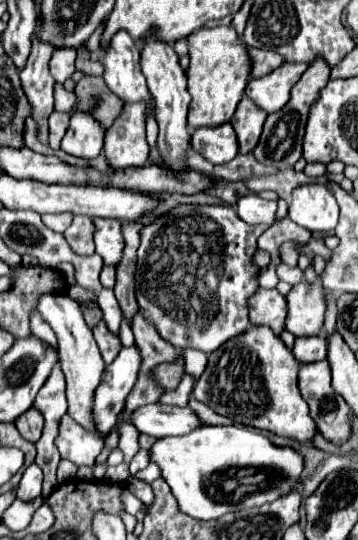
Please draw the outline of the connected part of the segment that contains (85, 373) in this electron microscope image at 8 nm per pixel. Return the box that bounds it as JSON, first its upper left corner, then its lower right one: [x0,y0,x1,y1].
[38,293,106,439]

